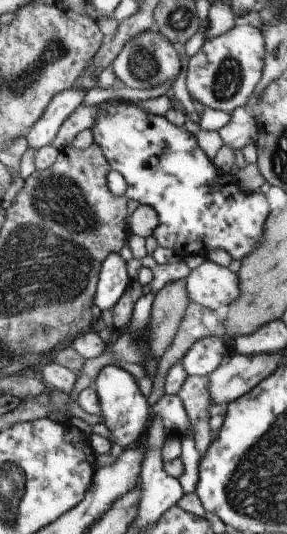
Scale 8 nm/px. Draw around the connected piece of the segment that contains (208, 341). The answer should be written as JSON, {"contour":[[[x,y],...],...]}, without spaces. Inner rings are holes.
{"contour":[[[205,337],[184,356],[183,364],[190,375],[207,376],[213,372],[225,354],[223,337]]]}

